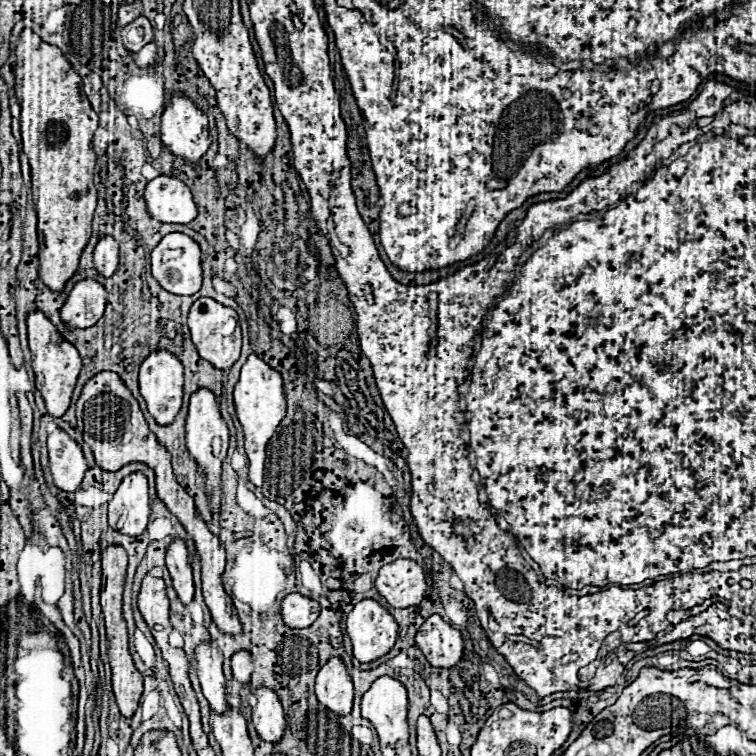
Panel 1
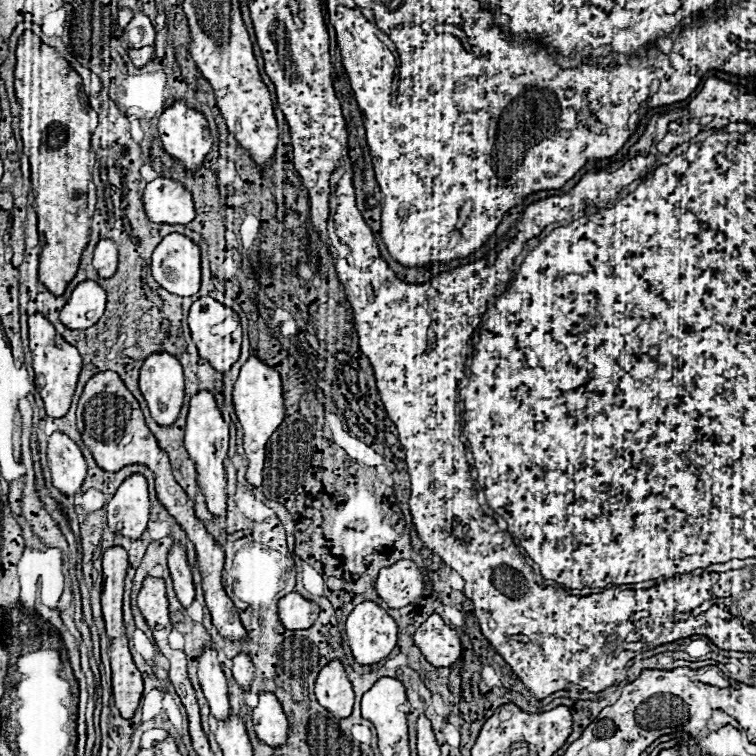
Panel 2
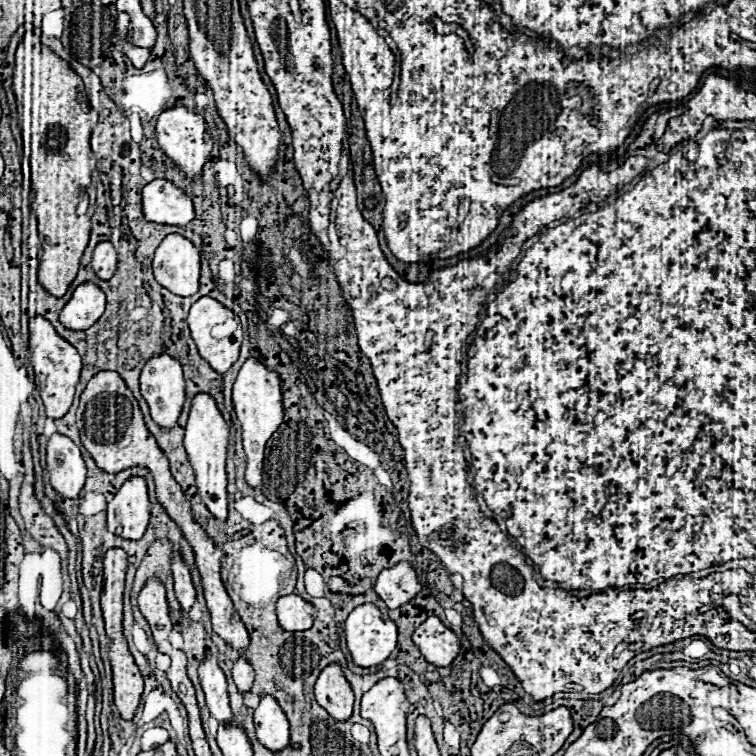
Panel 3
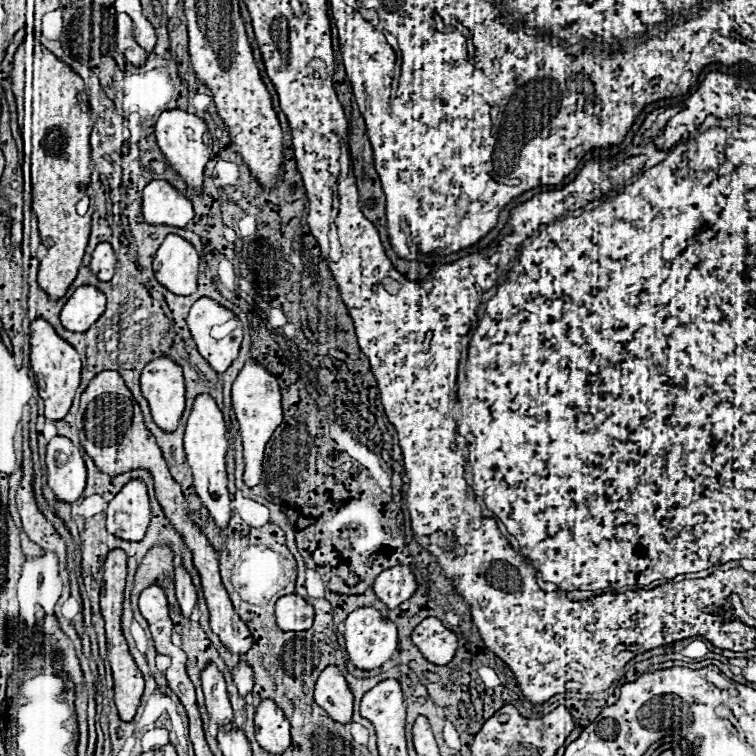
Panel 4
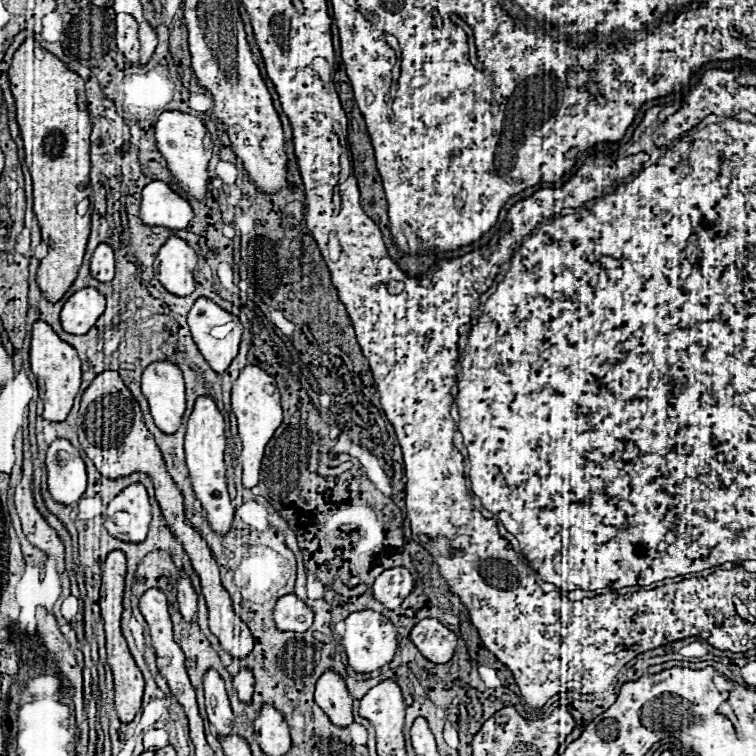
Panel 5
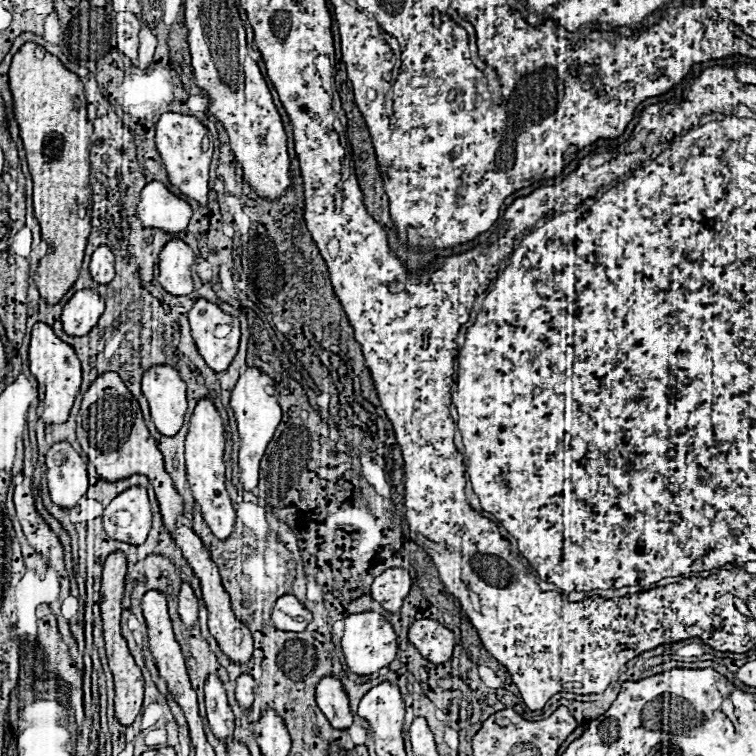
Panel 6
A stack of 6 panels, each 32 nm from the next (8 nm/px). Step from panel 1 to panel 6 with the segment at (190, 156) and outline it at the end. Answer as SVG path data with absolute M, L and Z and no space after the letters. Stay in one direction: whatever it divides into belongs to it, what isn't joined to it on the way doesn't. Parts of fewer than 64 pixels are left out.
M164 112L156 124L156 148L166 164L170 182L182 190L182 194L194 198L200 204L208 202L208 166L212 152L204 150L206 126L196 116L184 116L178 112Z

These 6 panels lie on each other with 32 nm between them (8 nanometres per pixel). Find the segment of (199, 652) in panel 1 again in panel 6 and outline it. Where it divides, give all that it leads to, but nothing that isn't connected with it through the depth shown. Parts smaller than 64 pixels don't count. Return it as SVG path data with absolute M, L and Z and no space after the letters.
M210 674L206 678L204 690L206 690L208 724L218 740L226 740L228 736L232 736L232 730L234 730L234 714L226 698L224 684L216 674Z

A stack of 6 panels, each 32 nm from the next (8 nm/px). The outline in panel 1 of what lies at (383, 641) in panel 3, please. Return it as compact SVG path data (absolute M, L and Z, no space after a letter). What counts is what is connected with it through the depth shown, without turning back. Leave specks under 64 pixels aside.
M366 598L348 614L346 632L352 640L354 658L372 662L392 650L398 638L398 624L384 606Z

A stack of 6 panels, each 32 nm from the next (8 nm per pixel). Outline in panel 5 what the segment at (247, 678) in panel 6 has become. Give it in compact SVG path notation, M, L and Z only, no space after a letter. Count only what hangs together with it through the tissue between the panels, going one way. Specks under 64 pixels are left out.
M242 666L240 672L234 676L232 682L234 682L236 690L238 690L238 698L240 698L242 702L248 704L248 700L252 698L252 688L254 688L254 676L252 676L252 670L246 668L246 666Z

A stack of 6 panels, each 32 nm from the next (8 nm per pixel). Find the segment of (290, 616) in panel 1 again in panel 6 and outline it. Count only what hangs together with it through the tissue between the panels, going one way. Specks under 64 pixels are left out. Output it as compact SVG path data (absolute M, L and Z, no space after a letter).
M292 594L282 596L272 610L272 622L282 632L304 632L310 620L312 612Z

